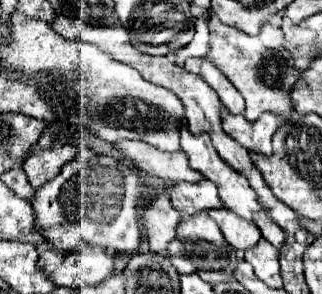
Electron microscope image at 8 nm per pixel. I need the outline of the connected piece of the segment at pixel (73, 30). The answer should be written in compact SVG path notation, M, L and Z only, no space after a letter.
M57 16L57 20L51 24L53 30L57 30L61 36L77 40L81 36L81 30L89 28L85 22L77 20L77 18L67 18L67 16Z

